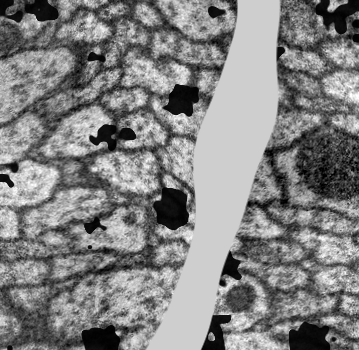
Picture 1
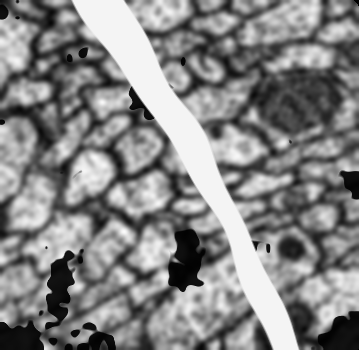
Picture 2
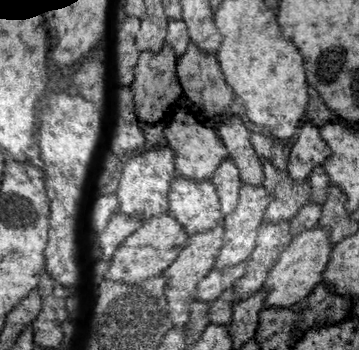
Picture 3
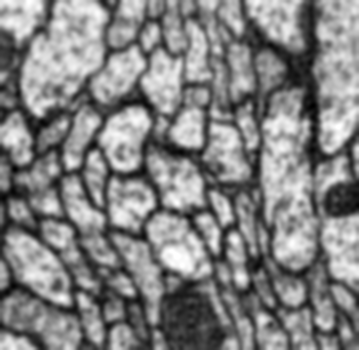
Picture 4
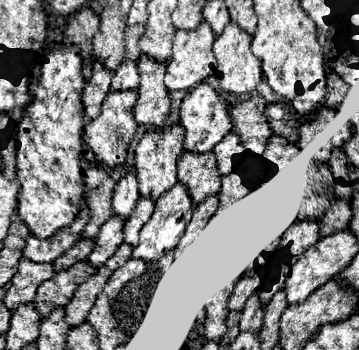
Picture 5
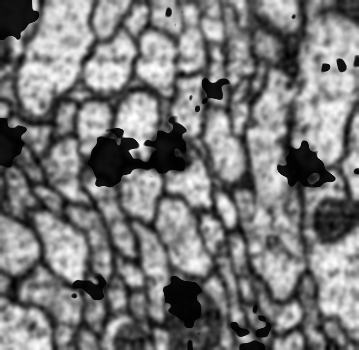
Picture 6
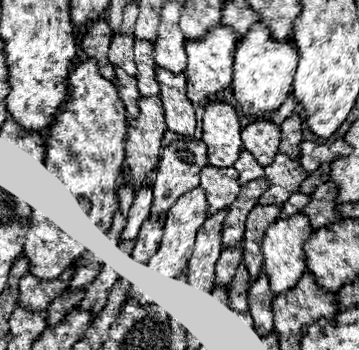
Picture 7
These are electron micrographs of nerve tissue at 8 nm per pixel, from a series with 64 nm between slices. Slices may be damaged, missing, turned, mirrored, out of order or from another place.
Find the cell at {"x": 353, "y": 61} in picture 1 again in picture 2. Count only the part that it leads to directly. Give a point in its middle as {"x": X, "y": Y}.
{"x": 253, "y": 0}

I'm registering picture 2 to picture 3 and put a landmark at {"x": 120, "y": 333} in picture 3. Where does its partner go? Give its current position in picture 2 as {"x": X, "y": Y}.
{"x": 315, "y": 103}

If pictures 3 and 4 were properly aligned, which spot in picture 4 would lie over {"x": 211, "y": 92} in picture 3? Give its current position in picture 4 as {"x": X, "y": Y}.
{"x": 111, "y": 79}

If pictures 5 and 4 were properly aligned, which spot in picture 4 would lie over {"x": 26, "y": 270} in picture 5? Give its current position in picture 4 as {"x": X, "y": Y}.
{"x": 303, "y": 323}

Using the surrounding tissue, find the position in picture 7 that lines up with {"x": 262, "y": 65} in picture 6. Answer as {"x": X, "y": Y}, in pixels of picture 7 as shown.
{"x": 99, "y": 53}

